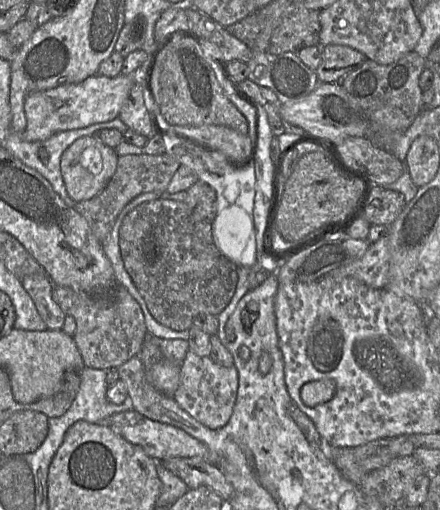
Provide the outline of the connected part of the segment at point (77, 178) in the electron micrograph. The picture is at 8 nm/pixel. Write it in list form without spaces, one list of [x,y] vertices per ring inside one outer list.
[[[94,136],[78,138],[64,151],[60,160],[61,175],[68,195],[76,202],[89,200],[98,195],[114,175],[117,161],[115,150]]]

